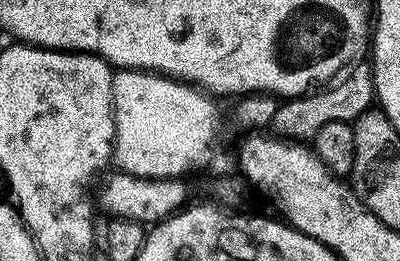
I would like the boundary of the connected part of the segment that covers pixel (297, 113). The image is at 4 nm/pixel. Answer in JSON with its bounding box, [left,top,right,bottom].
[271,64,375,143]

